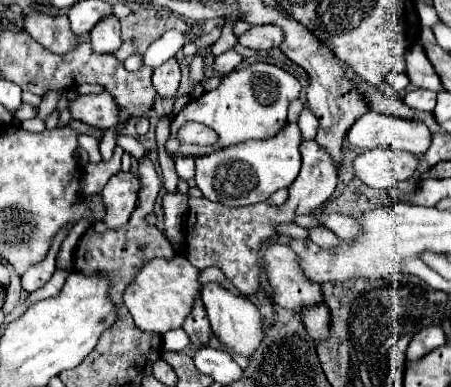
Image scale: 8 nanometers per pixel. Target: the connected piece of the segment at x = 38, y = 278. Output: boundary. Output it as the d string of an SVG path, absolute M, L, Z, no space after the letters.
M65 224L63 232L55 234L55 240L51 240L51 248L47 252L47 256L39 262L39 264L31 264L31 268L27 268L27 272L21 276L21 286L27 292L35 292L37 288L41 288L55 272L55 264L57 264L57 254L61 248L61 242L67 238L67 234L71 232L75 224Z

